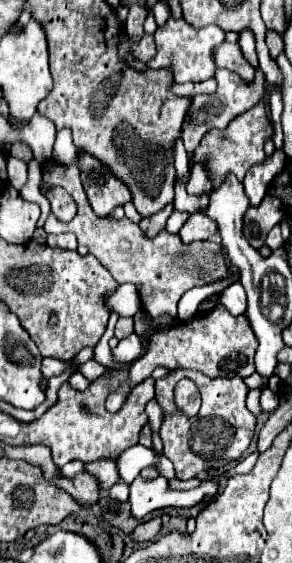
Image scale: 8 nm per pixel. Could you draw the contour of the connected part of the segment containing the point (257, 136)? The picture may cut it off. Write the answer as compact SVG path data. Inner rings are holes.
M259 103L259 105L251 107L249 111L245 111L243 115L235 117L227 129L213 129L211 133L207 133L201 141L201 145L195 149L193 161L205 161L207 163L207 169L211 173L215 187L221 185L223 177L229 171L237 173L237 179L243 181L247 169L265 159L263 143L265 143L265 139L271 139L271 137L273 137L273 129L271 129L271 121L267 115L267 107L265 107L265 103Z

